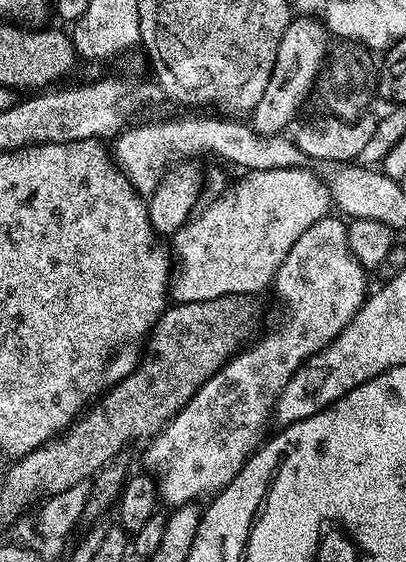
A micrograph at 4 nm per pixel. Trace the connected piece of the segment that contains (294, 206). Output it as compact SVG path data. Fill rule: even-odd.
M270 168L267 171L258 171L257 169L247 170L240 175L240 179L231 182L228 188L218 196L211 200L208 206L200 215L199 213L190 219L187 224L183 225L178 232L171 236L172 253L178 262L178 268L170 285L171 298L177 303L182 302L206 302L214 298L222 298L228 296L249 296L256 295L256 292L262 290L267 284L268 286L275 280L278 267L282 265L286 259L286 255L290 253L291 247L298 241L299 236L312 227L318 219L329 216L332 209L332 193L329 191L327 182L318 177L313 168Z

